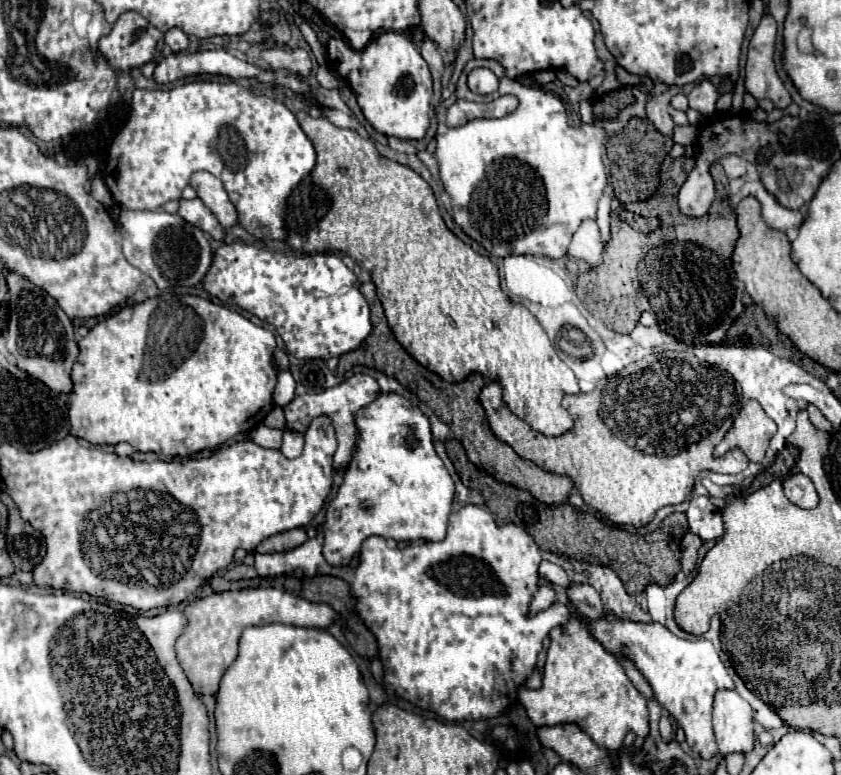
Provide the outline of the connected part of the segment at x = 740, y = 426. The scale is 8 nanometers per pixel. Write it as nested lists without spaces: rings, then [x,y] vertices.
[[[747,400],[735,418],[731,430],[715,448],[715,456],[723,456],[731,448],[741,448],[751,462],[761,462],[777,424],[763,412],[757,400]]]

